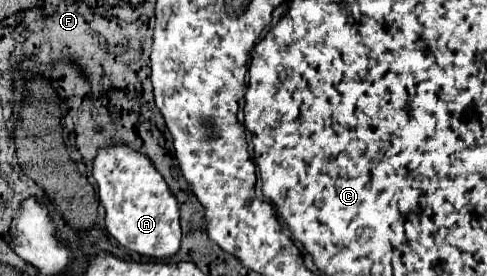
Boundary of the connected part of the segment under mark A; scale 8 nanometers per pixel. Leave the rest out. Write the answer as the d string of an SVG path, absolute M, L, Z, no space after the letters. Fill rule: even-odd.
M124 145L106 147L98 151L92 173L98 183L100 203L106 209L106 229L120 245L154 259L172 257L180 249L178 201L146 155Z

